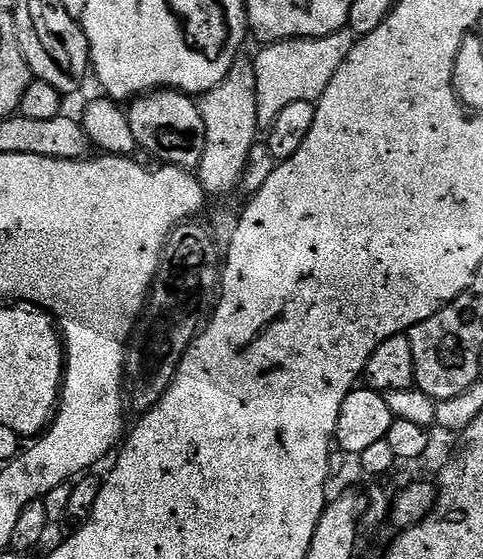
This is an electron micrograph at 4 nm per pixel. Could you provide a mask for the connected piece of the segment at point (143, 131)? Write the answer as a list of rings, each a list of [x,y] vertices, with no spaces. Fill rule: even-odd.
[[[164,87],[134,98],[125,110],[130,130],[142,152],[156,157],[159,160],[156,162],[163,165],[188,171],[198,170],[201,155],[205,155],[205,119],[201,119],[201,111],[194,96]]]

